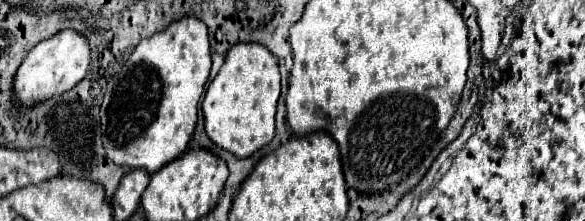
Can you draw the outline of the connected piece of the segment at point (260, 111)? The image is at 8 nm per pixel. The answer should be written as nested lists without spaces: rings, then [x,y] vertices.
[[[256,42],[234,44],[216,78],[210,82],[202,112],[206,134],[220,148],[236,154],[250,156],[274,138],[274,116],[280,98],[280,72],[276,58]]]

